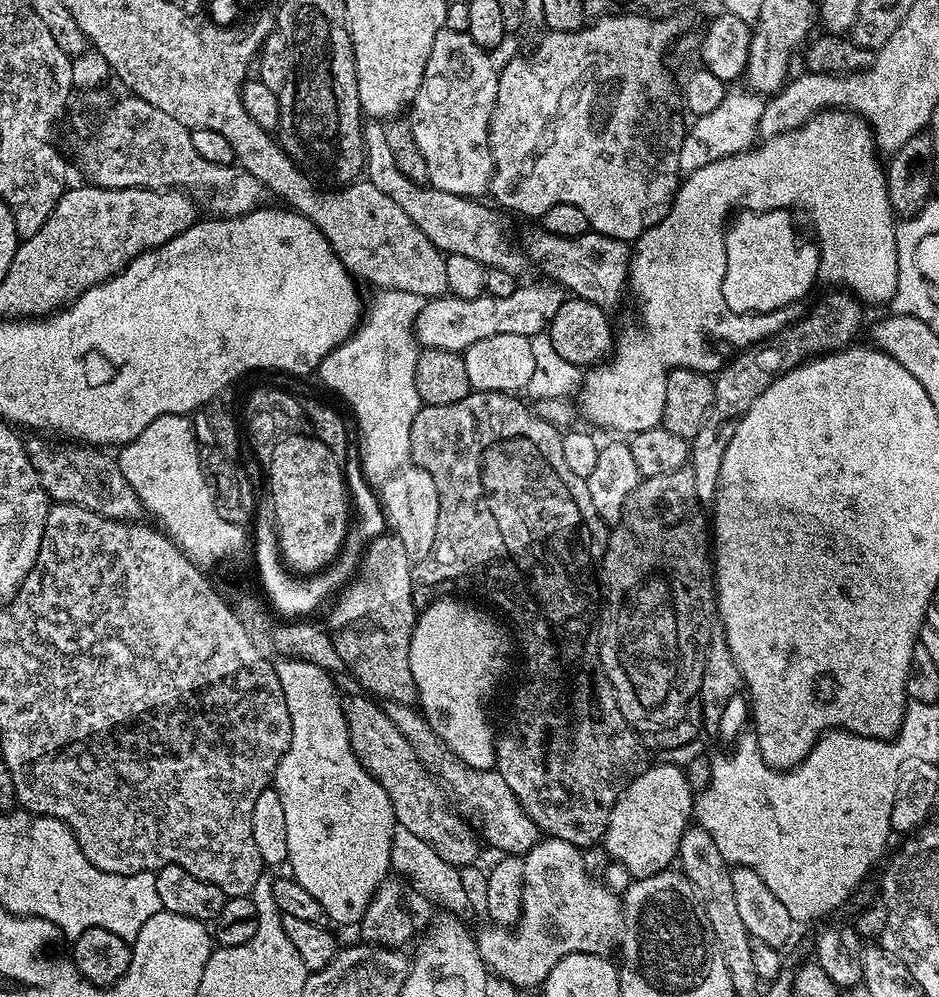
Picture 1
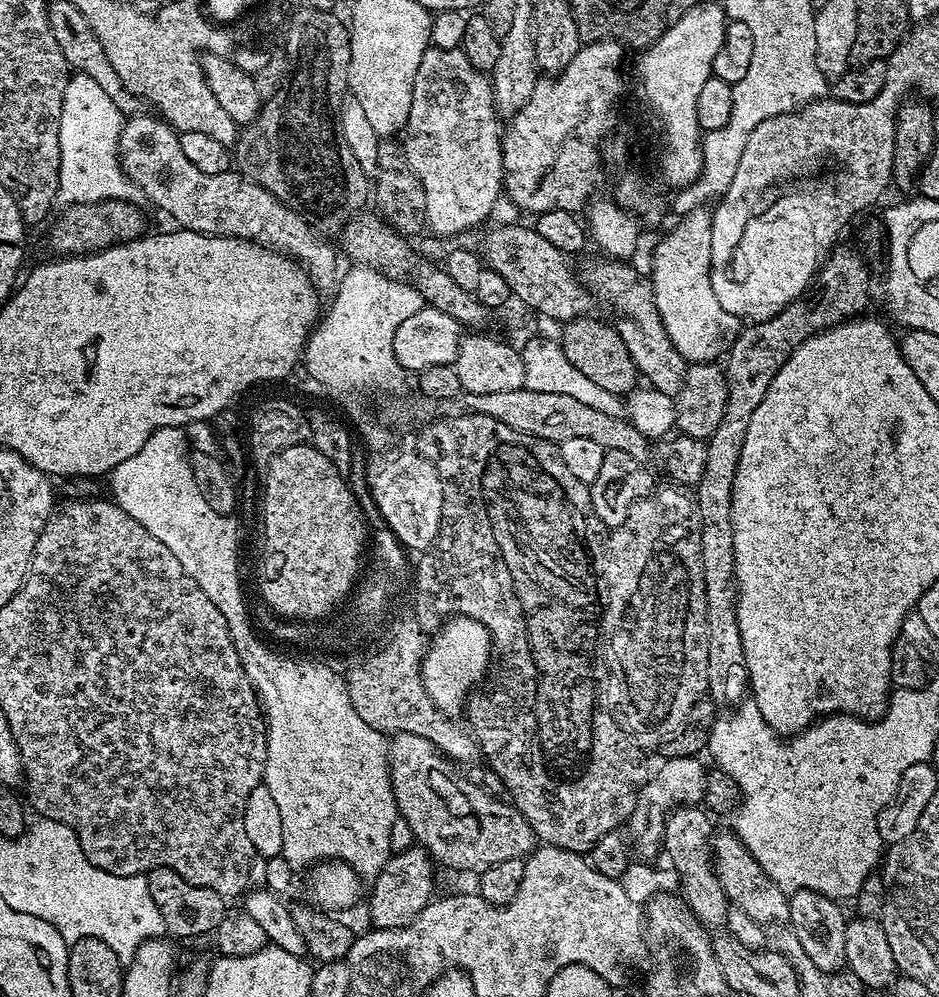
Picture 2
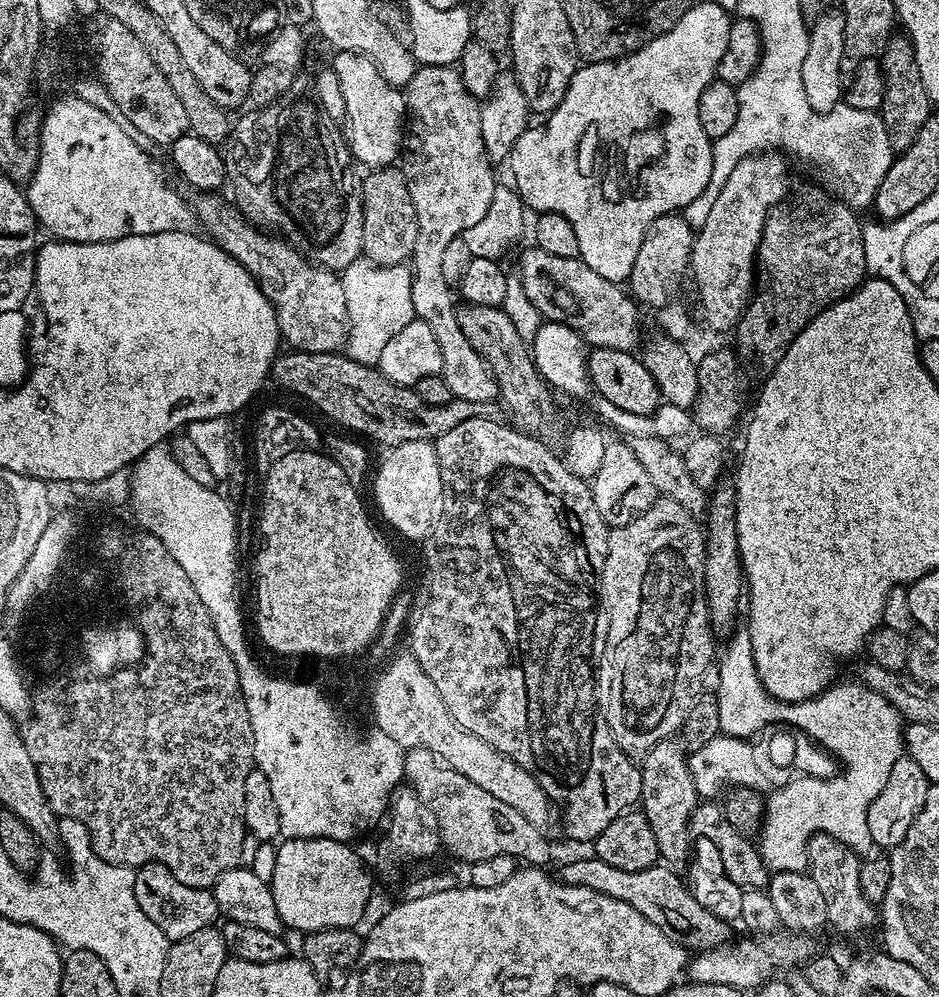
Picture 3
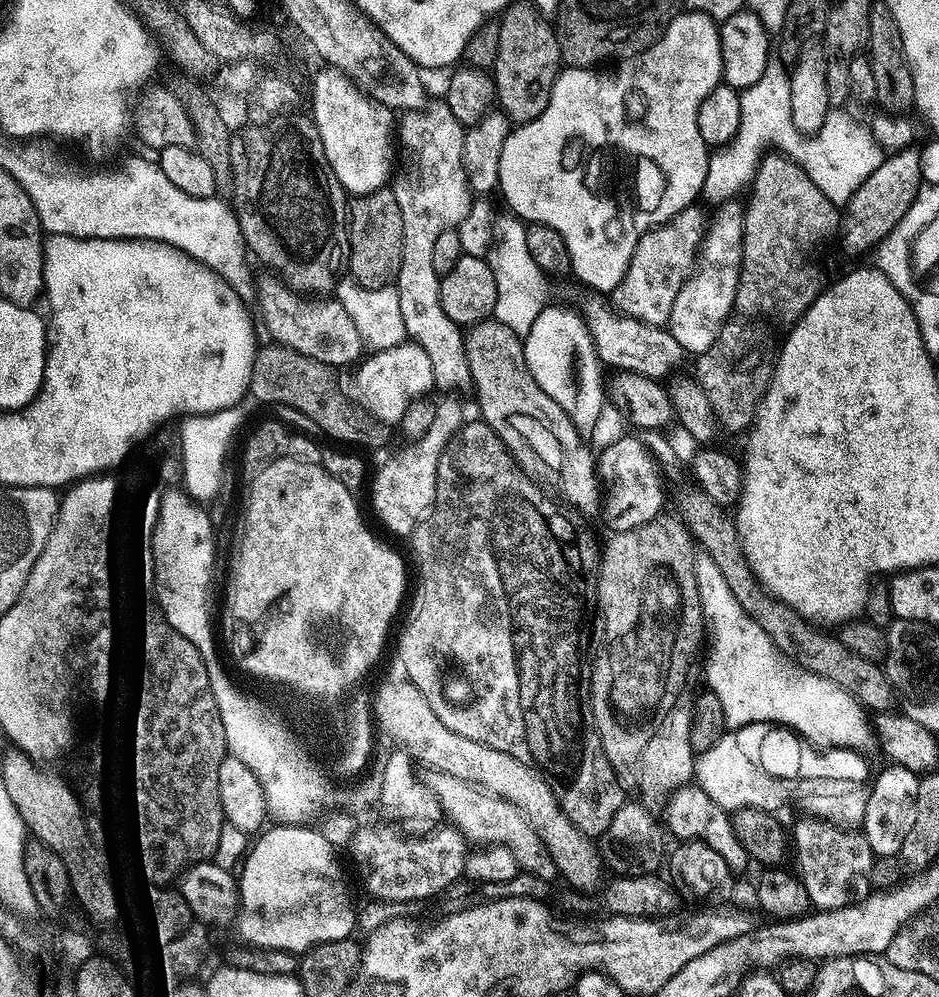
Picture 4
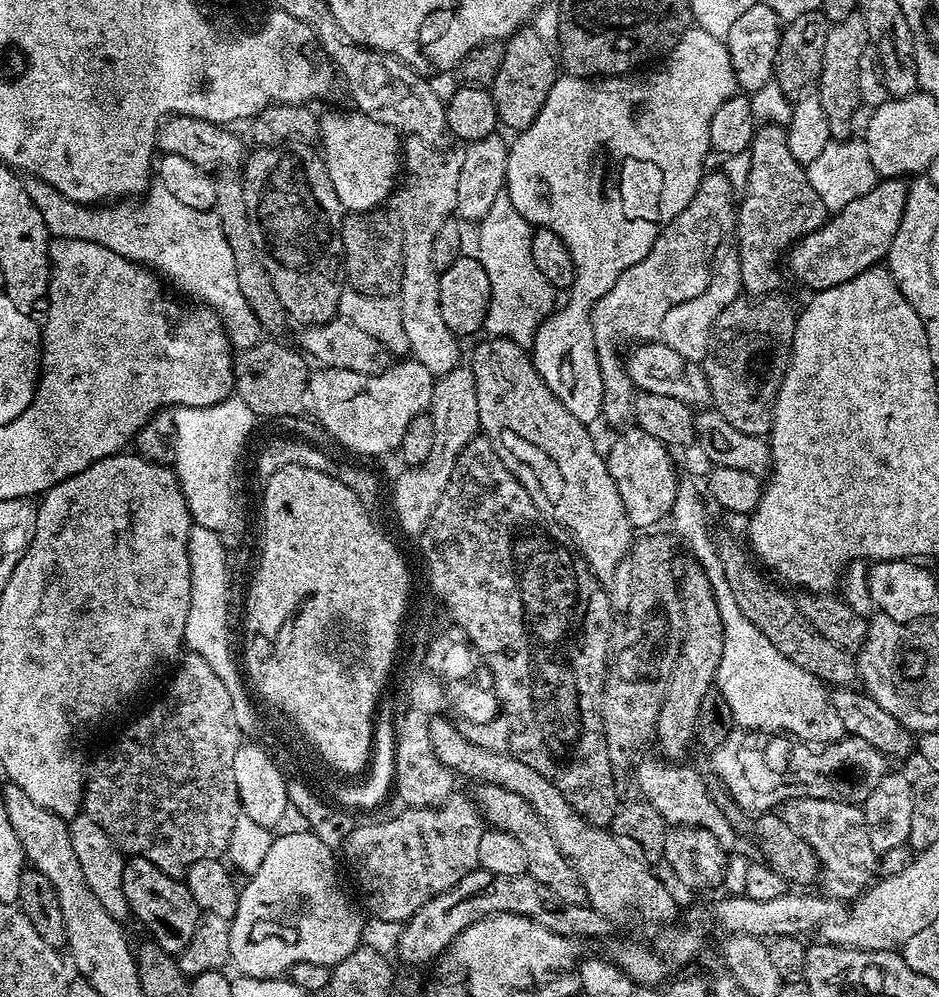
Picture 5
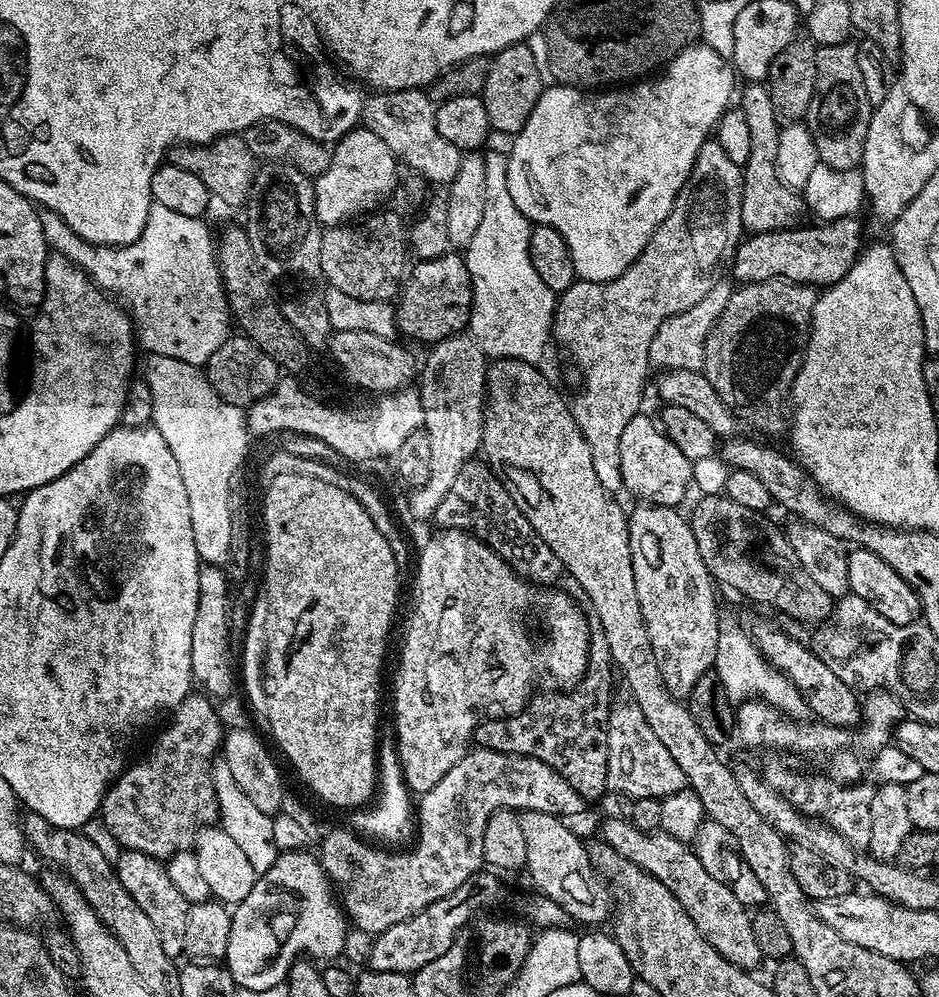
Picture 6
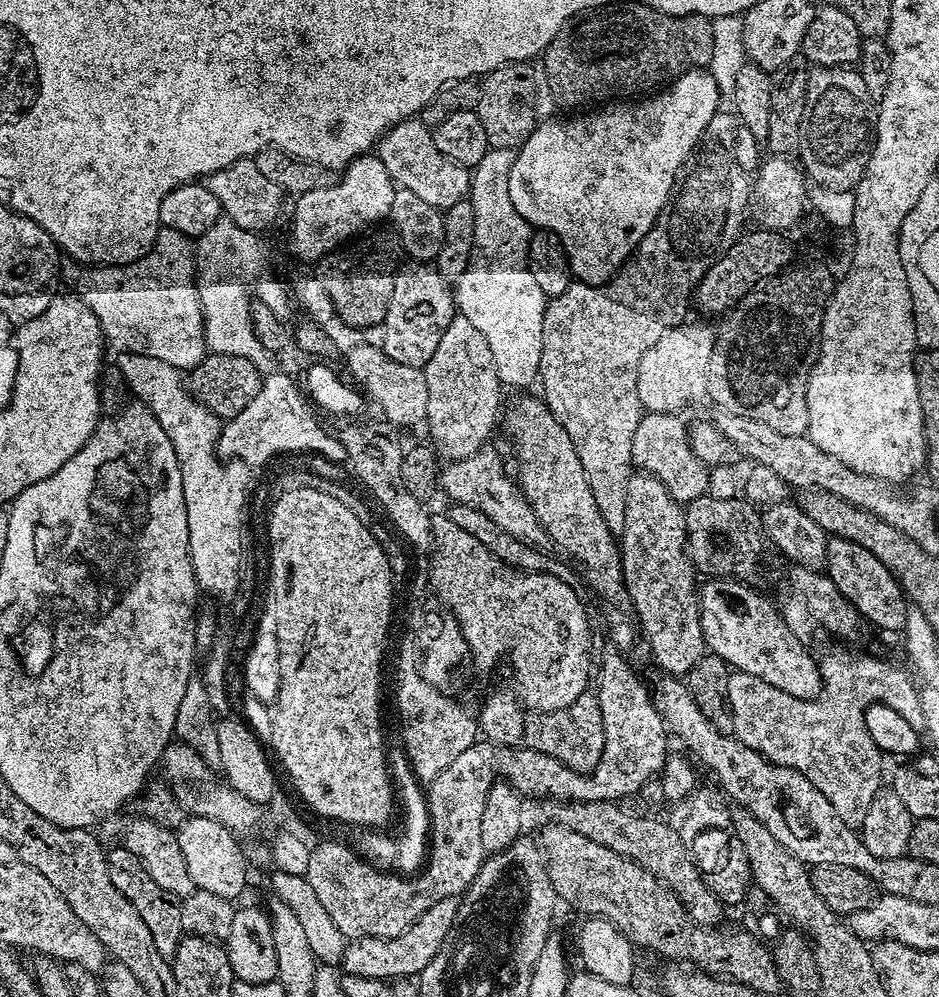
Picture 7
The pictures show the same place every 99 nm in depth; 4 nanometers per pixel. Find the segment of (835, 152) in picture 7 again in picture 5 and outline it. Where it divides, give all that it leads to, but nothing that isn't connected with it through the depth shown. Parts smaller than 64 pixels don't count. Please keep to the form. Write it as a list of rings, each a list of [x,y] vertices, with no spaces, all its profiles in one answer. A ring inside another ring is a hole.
[[[859,14],[842,18],[842,22],[832,24],[826,34],[826,50],[822,50],[822,70],[818,81],[818,95],[822,110],[826,110],[826,122],[833,137],[844,138],[852,128],[852,115],[861,107],[858,94],[858,58],[862,50],[869,47],[866,22]]]

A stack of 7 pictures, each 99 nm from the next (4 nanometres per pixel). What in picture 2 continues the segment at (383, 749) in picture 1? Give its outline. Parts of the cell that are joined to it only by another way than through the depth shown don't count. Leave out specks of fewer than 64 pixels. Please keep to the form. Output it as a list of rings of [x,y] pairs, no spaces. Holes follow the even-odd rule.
[[[398,732],[388,740],[388,773],[398,816],[409,823],[415,839],[429,857],[444,868],[473,874],[484,872],[494,866],[494,862],[527,857],[534,848],[534,835],[522,813],[511,803],[503,804],[498,797],[491,796],[486,789],[463,780],[452,768],[455,768],[453,761],[445,758],[426,738],[418,738],[418,734]]]

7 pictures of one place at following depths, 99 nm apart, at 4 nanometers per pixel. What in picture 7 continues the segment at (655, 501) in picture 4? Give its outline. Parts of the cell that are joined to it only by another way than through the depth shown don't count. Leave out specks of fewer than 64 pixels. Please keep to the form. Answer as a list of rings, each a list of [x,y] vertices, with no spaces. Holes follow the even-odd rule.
[[[645,411],[638,422],[638,430],[634,430],[632,463],[641,473],[658,478],[677,504],[687,506],[691,500],[707,493],[710,472],[698,458],[694,458],[685,421],[680,418],[670,412]]]

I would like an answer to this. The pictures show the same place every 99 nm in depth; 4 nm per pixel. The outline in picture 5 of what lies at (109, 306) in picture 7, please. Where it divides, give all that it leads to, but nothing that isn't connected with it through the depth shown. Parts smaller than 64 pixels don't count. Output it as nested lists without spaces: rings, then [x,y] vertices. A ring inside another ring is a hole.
[[[35,178],[25,179],[24,189],[26,194],[30,194],[30,202],[38,206],[38,214],[42,214],[42,222],[46,222],[49,233],[53,237],[61,240],[85,240],[94,242],[98,246],[106,246],[106,250],[114,250],[114,254],[122,258],[133,260],[135,264],[143,264],[145,268],[151,268],[165,281],[168,279],[178,291],[185,292],[186,295],[193,296],[204,304],[209,304],[217,312],[212,311],[227,332],[233,349],[243,350],[263,340],[263,328],[254,310],[238,288],[234,257],[214,211],[203,212],[185,206],[183,202],[178,202],[178,198],[174,198],[174,194],[170,194],[170,190],[166,190],[166,186],[158,182],[153,183],[147,189],[146,195],[135,202],[108,202],[103,206],[89,206],[74,202],[58,190],[54,190],[54,186],[50,186],[46,181]]]

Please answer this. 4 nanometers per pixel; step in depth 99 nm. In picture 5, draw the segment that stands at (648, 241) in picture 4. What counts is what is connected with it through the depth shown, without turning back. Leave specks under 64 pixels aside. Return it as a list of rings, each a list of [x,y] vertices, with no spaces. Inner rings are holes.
[[[723,170],[709,171],[700,181],[696,196],[690,198],[686,210],[675,216],[660,231],[658,238],[654,238],[650,254],[623,272],[618,282],[614,282],[614,286],[610,286],[610,290],[606,290],[593,306],[592,329],[604,387],[602,416],[605,421],[608,419],[612,424],[623,425],[623,420],[632,416],[634,385],[622,352],[620,356],[620,347],[633,342],[655,341],[660,335],[662,318],[666,318],[668,311],[706,290],[712,255],[723,242],[724,235],[727,232],[729,235],[736,210],[734,193],[726,174]]]

